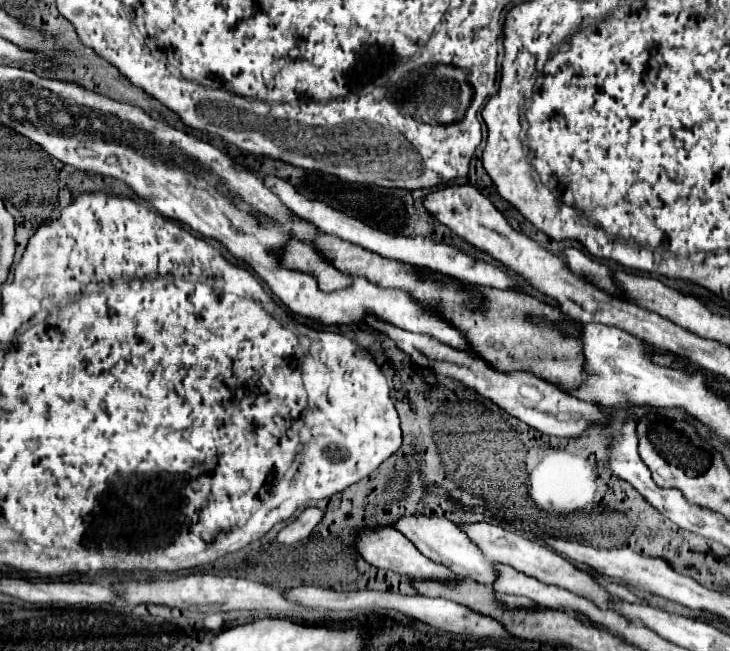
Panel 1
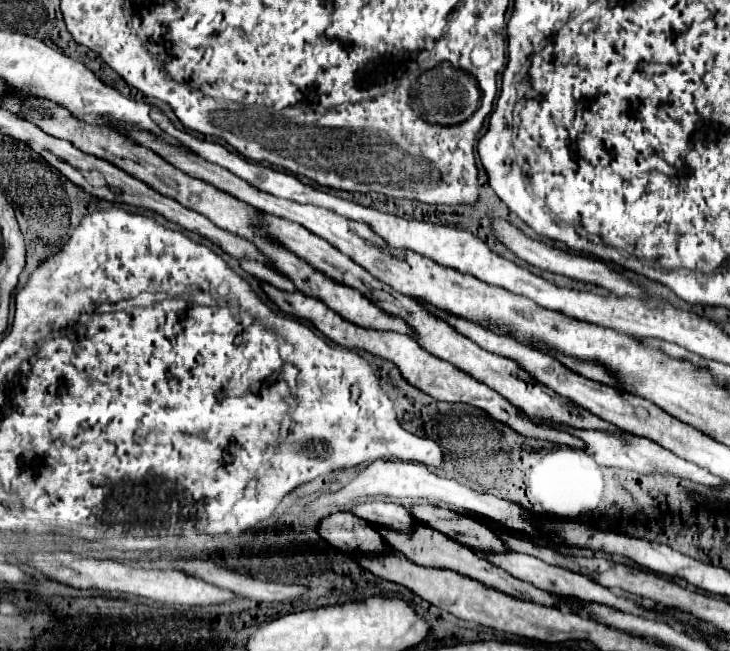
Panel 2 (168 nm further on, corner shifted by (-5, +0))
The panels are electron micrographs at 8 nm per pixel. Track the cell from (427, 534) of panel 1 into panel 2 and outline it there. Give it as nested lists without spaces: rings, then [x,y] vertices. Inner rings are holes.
[[[371,499],[371,501],[357,503],[349,511],[359,517],[365,517],[367,523],[381,525],[387,529],[403,529],[405,527],[409,531],[411,525],[415,523],[415,517],[403,505],[393,503],[393,501],[383,501],[383,499]]]

